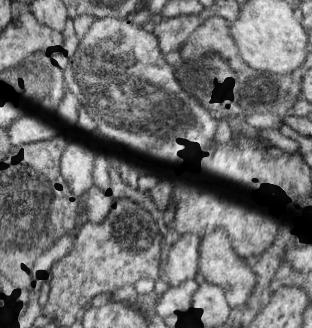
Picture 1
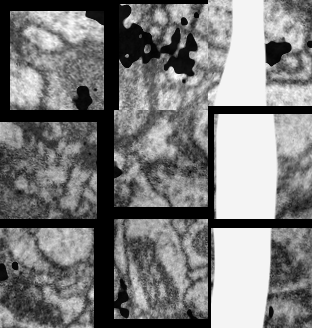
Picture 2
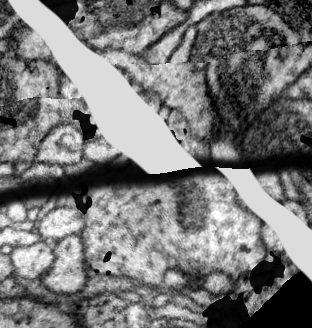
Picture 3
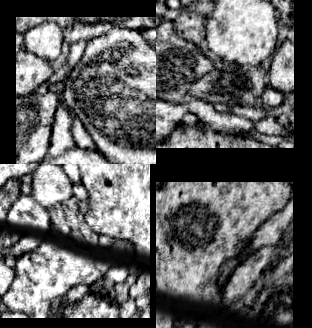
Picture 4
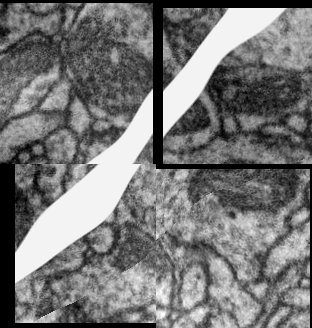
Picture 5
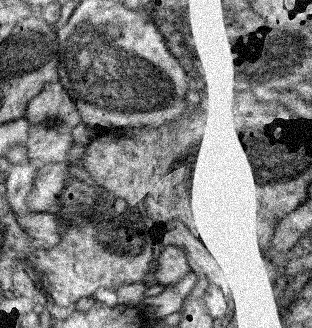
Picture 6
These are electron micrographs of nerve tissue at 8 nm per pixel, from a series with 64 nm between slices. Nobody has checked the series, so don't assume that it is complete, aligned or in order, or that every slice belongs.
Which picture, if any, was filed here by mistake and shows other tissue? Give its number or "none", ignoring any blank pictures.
2

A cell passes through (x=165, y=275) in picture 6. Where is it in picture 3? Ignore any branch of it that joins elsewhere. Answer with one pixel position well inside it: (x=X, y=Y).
(x=61, y=222)

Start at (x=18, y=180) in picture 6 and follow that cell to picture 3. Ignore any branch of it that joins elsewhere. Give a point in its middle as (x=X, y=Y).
(x=64, y=146)

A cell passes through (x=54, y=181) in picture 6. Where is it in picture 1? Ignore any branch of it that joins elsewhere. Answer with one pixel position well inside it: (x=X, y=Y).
(x=100, y=174)

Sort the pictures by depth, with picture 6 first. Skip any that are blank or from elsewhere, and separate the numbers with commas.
6, 5, 1, 4, 3

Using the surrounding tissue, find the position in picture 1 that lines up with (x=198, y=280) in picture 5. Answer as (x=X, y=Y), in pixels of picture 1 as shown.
(x=185, y=249)

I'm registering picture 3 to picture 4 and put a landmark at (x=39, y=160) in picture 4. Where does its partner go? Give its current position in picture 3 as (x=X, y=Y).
(x=134, y=49)

